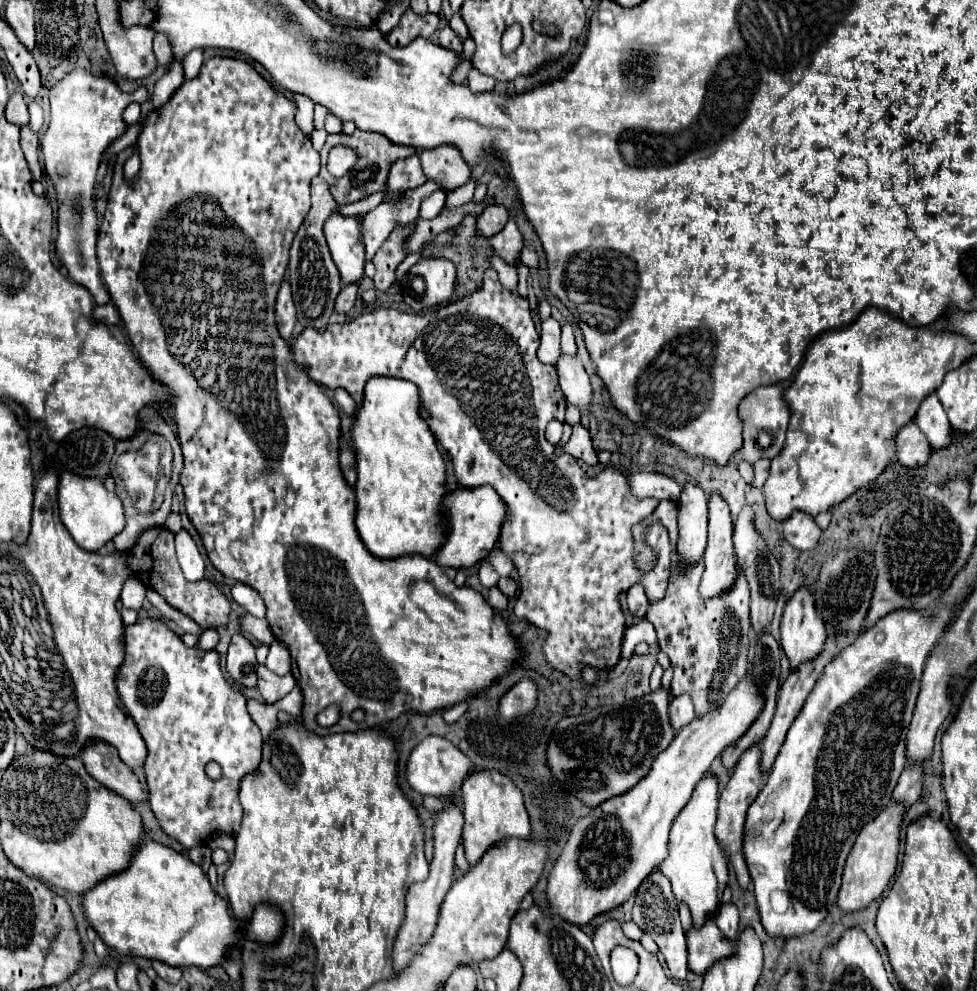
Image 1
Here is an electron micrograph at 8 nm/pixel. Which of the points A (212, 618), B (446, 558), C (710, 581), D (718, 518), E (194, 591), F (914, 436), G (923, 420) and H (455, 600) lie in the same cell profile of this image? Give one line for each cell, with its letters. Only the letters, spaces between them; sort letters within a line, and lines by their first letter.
A E
B
C D
F
G
H

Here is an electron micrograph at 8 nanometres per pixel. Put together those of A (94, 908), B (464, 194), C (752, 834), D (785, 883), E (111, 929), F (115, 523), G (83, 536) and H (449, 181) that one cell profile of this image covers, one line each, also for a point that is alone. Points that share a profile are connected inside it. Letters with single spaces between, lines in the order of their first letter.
A E
B
C D
F G
H

